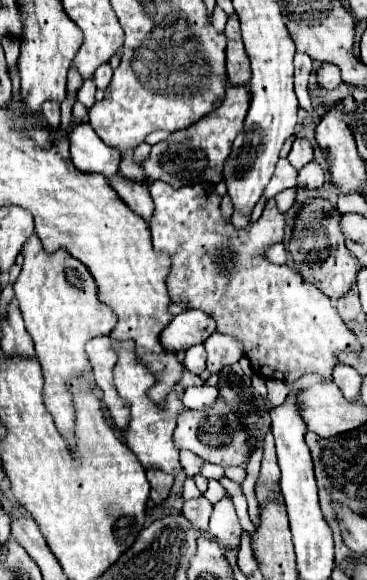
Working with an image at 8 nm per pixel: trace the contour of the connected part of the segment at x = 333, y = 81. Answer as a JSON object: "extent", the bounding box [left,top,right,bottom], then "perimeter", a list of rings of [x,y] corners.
{"extent":[318,64,340,90],"perimeter":[[[322,64],[318,68],[318,84],[332,90],[340,84],[340,70],[336,70],[334,64]]]}

